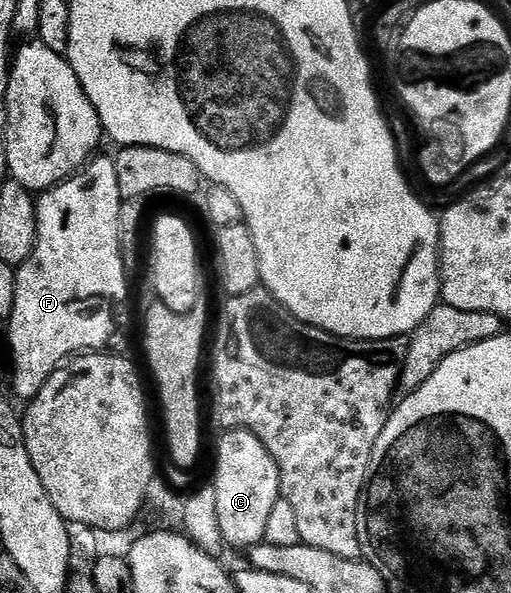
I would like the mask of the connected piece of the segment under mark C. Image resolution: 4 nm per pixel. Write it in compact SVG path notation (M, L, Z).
M231 429L218 441L218 462L214 465L212 492L216 501L216 519L223 542L234 549L248 551L253 545L265 542L264 527L268 514L282 495L280 471L268 451L247 429Z

